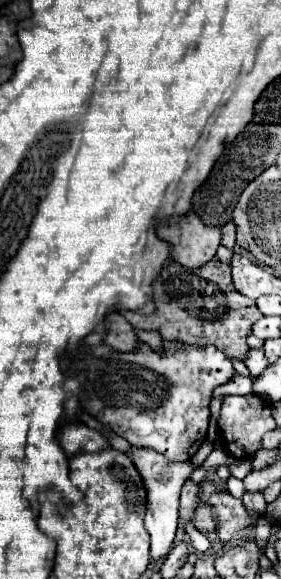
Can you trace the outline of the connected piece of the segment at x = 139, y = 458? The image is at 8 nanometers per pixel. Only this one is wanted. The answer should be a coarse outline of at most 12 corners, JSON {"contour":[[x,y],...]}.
{"contour":[[153,448],[125,452],[147,488],[151,560],[175,540],[191,462]]}

